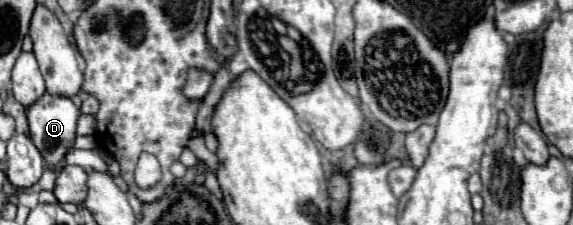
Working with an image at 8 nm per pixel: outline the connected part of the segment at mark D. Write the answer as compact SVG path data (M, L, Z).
M45 92L39 100L35 100L33 104L29 104L25 108L31 140L39 148L39 152L43 154L47 166L55 168L57 162L67 154L67 150L71 150L73 140L75 140L75 126L77 126L79 114L81 112L71 102L71 98L67 98L67 96L51 96L49 92Z

